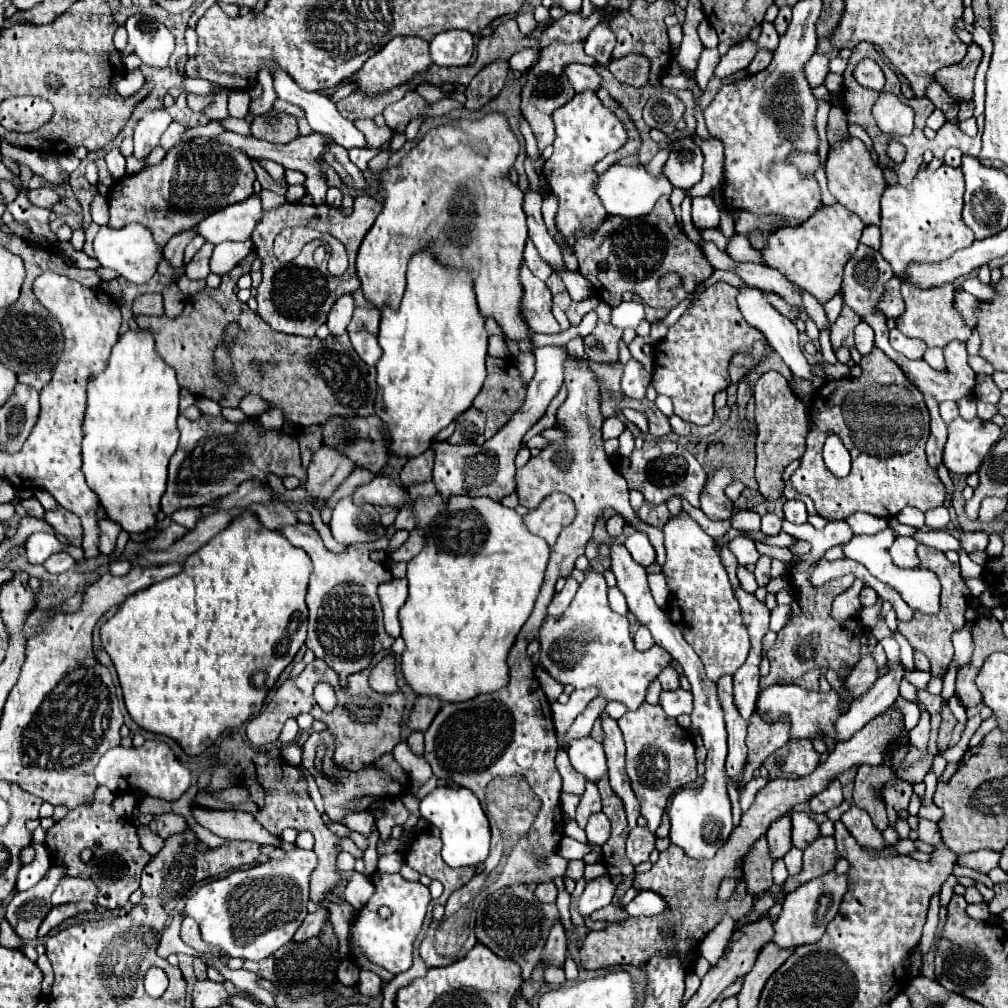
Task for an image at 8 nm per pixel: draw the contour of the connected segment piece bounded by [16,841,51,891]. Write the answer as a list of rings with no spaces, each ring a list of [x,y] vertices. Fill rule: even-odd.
[[[32,841],[32,847],[34,847],[36,855],[34,855],[34,861],[24,865],[22,871],[20,871],[16,882],[16,889],[18,889],[18,891],[30,889],[36,881],[40,881],[40,879],[46,875],[48,867],[51,865],[51,853],[46,843],[40,845],[40,843]]]

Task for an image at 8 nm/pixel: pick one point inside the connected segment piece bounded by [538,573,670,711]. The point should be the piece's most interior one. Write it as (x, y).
(589, 646)

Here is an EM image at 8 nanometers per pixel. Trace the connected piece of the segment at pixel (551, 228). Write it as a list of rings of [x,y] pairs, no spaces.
[[[552,193],[547,194],[547,196],[542,201],[542,215],[544,222],[547,226],[549,234],[552,238],[557,241],[559,244],[566,244],[566,240],[563,238],[556,237],[556,229],[555,229],[555,222],[554,218],[557,213],[558,209],[558,199]]]

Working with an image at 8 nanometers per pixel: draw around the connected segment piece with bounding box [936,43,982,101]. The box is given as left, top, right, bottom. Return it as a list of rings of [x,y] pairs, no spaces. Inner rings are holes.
[[[972,43],[968,45],[968,53],[962,59],[962,63],[954,67],[944,67],[942,71],[938,71],[936,81],[948,91],[948,95],[952,95],[958,101],[964,101],[972,97],[974,75],[976,75],[980,61],[982,61],[982,47]]]

